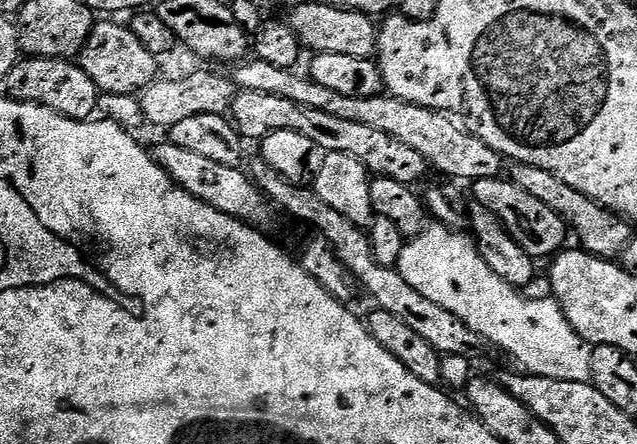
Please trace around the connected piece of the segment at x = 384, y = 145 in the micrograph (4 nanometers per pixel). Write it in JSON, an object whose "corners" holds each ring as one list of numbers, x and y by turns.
{"corners":[[259,90,238,91,232,104,231,119,233,127,246,141,260,142,268,132,275,130,295,130,295,134,311,138,311,142,315,142,315,146,325,153,351,154,351,158,359,158,359,162,363,162,363,166,374,177,386,176,395,178,395,182,417,186,431,172,423,154,399,142,399,138,391,138,391,134,374,130,372,126,335,118,335,114,323,114,323,110,311,110,311,106,299,106,299,102,287,102,287,98,279,98,275,94,263,94]]}

